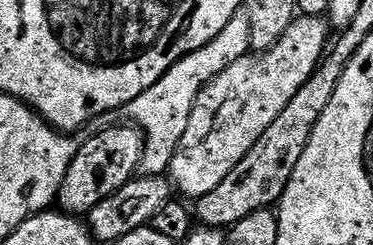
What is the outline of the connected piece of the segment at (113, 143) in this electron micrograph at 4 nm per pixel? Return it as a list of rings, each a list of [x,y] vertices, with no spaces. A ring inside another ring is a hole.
[[[109,127],[98,135],[90,137],[77,148],[77,155],[67,169],[67,177],[63,177],[63,185],[57,194],[56,206],[66,215],[85,217],[103,197],[111,197],[115,189],[119,189],[138,174],[141,154],[145,148],[145,140],[138,128]]]

